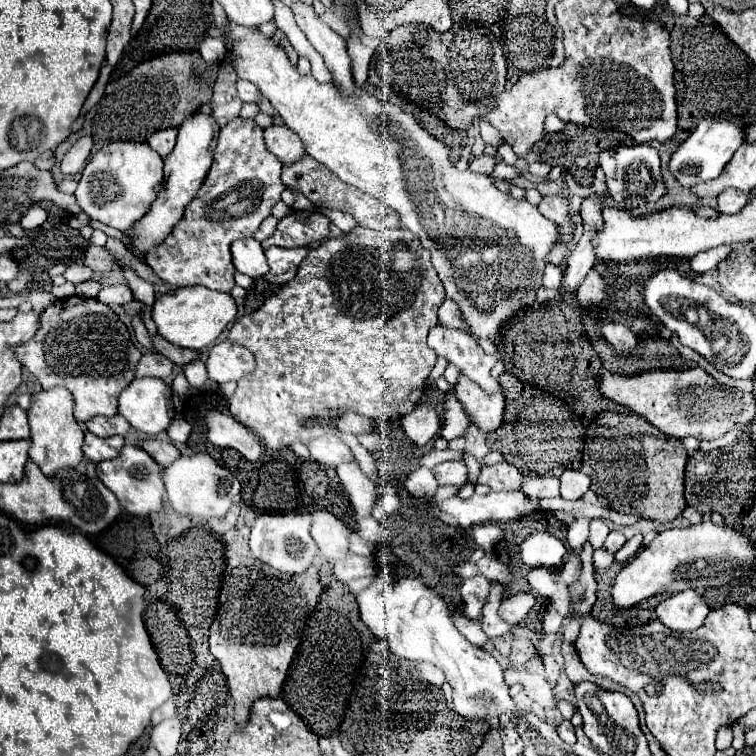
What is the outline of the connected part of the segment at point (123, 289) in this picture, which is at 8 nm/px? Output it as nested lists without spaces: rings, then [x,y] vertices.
[[[110,285],[110,287],[104,287],[98,293],[98,299],[102,299],[108,305],[126,305],[134,297],[132,297],[132,291],[126,285]]]

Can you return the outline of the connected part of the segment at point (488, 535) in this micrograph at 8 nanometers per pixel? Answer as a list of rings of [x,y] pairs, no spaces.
[[[472,525],[472,537],[478,547],[492,553],[494,545],[502,539],[502,529],[496,525]]]

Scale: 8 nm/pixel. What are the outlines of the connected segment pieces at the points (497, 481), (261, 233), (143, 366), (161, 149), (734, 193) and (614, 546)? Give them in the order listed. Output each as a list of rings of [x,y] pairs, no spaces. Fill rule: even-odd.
[[[506,461],[494,467],[482,469],[478,475],[478,483],[488,485],[492,491],[516,491],[520,489],[520,479],[522,479],[522,473]]]
[[[266,217],[264,221],[262,221],[262,225],[260,225],[260,229],[254,233],[254,237],[258,239],[258,241],[264,241],[266,237],[270,237],[272,233],[274,233],[274,229],[276,229],[276,223],[278,223],[278,219],[276,217]]]
[[[144,353],[136,365],[136,377],[158,377],[168,379],[174,373],[174,363],[170,363],[160,353]]]
[[[166,129],[166,131],[158,131],[154,133],[150,139],[148,139],[148,145],[162,157],[170,155],[174,145],[176,145],[176,135],[178,135],[178,129]]]
[[[726,189],[718,195],[718,211],[720,213],[738,213],[742,211],[750,201],[750,193],[738,191],[738,189]]]
[[[610,531],[610,535],[608,535],[606,541],[604,541],[604,547],[606,547],[610,553],[615,554],[624,543],[626,543],[626,537],[624,537],[620,531]]]

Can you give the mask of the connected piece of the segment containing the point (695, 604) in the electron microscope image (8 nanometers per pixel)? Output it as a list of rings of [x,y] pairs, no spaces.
[[[694,589],[674,593],[656,605],[656,615],[660,623],[674,631],[698,629],[708,613],[710,613],[708,603]]]

